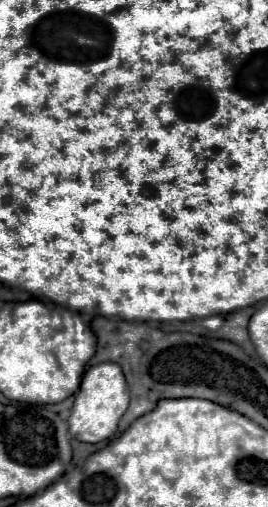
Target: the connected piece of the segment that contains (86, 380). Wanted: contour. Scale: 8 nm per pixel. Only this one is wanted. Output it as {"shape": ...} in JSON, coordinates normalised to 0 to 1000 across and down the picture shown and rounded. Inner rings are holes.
{"shape":[[[369,716],[317,732],[295,779],[280,779],[280,795],[257,819],[257,854],[265,862],[310,874],[369,874],[407,866],[444,838],[444,826],[481,803],[481,767],[459,744],[459,732],[437,716]]]}

